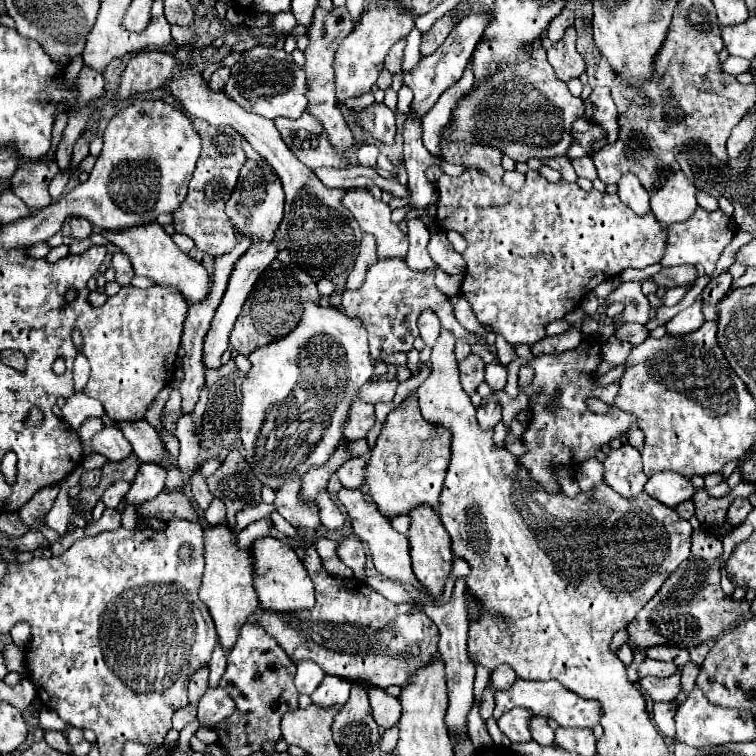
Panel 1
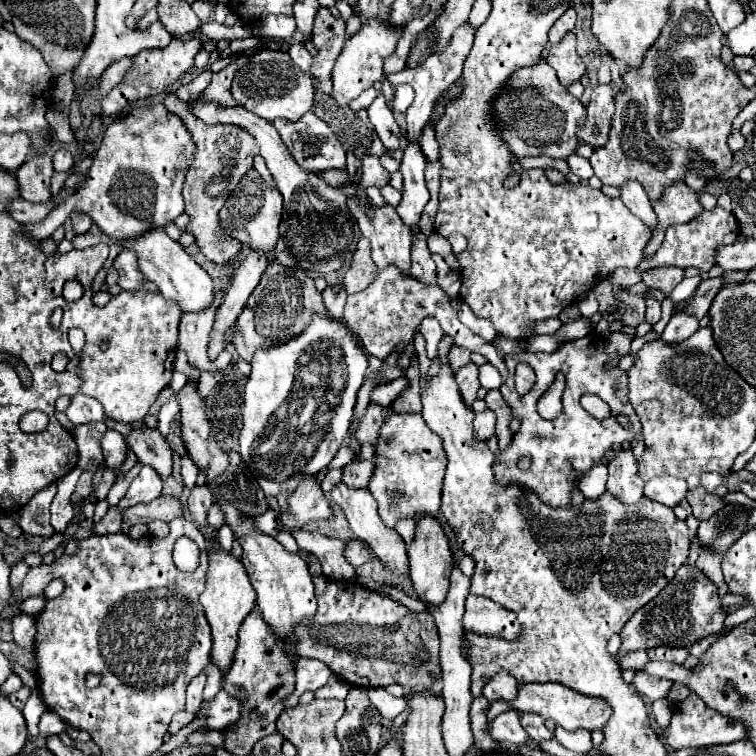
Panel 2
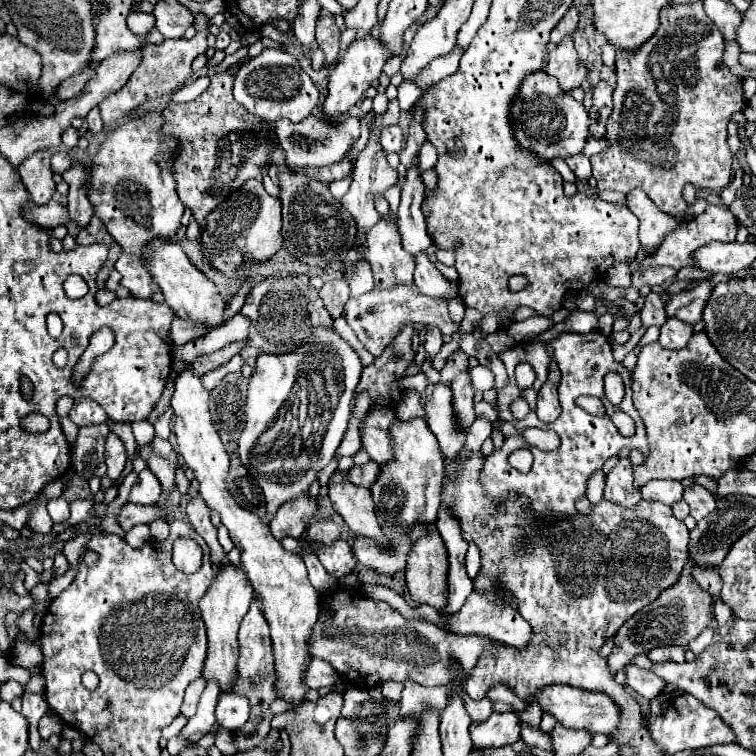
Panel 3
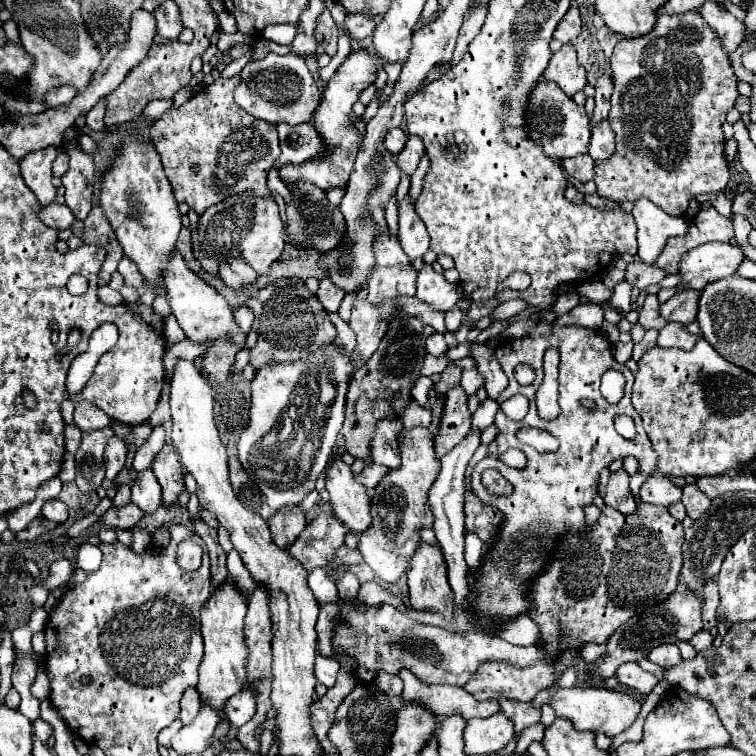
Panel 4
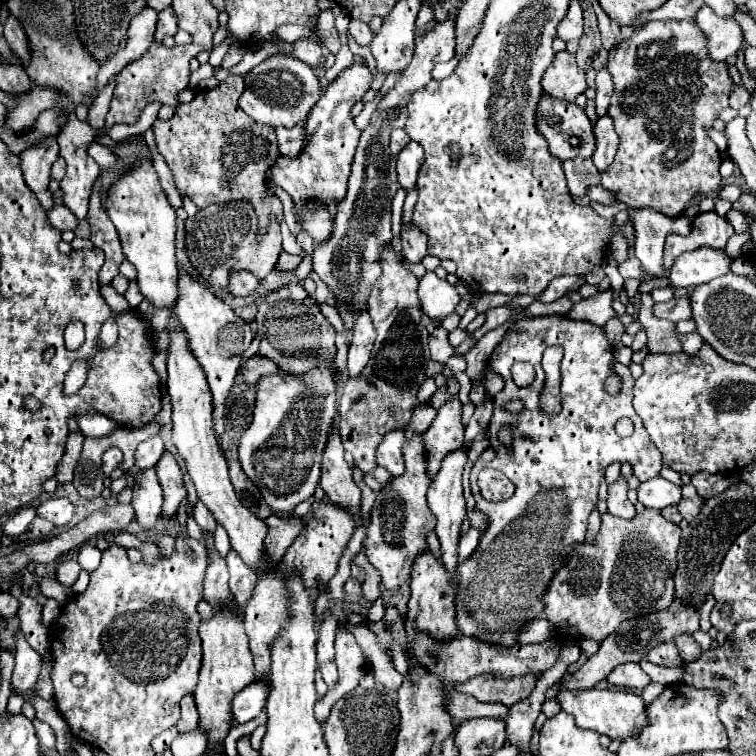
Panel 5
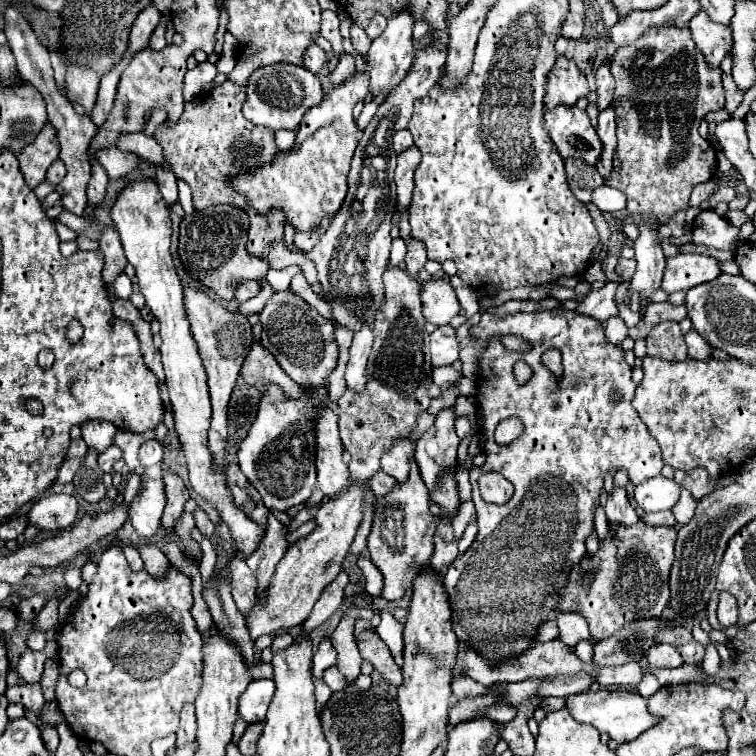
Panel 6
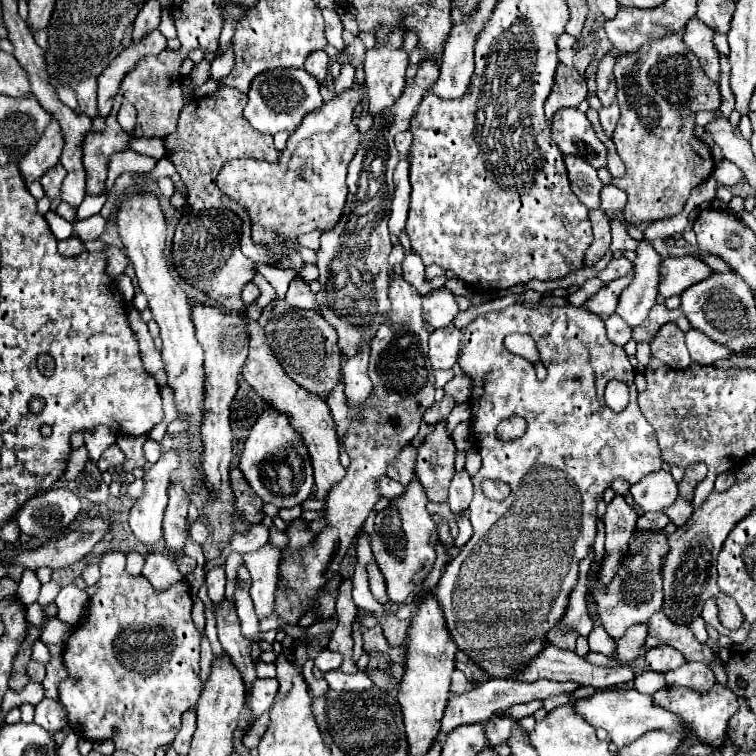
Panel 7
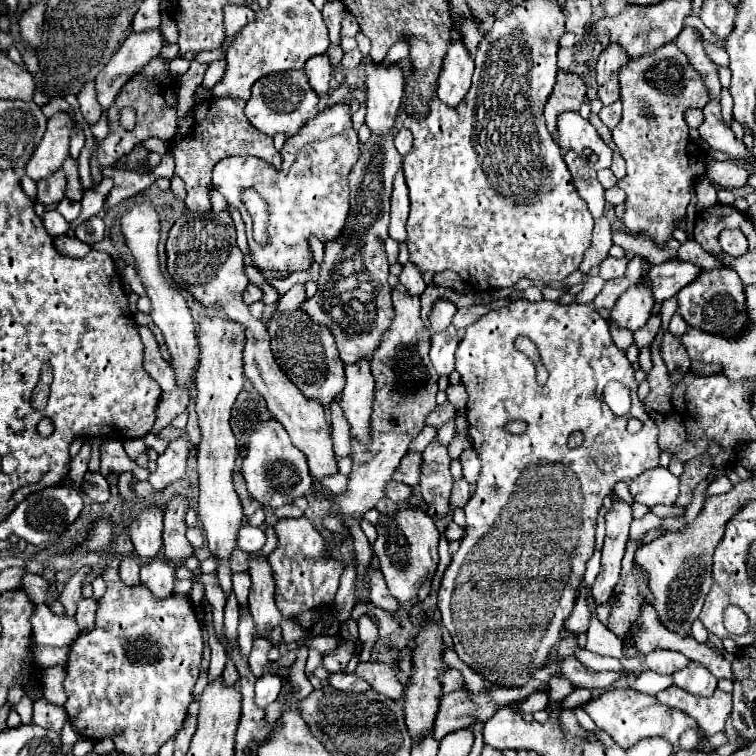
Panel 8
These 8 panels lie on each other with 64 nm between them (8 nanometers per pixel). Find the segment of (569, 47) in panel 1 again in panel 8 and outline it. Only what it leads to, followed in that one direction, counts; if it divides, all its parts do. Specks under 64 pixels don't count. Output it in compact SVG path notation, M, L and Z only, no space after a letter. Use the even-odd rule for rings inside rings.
M558 72L558 80L556 80L556 86L544 106L544 118L546 118L546 126L548 126L548 132L552 134L552 138L556 140L558 138L558 116L562 112L578 112L582 102L584 102L584 96L586 96L586 86L584 82L576 76L576 74L566 74L566 72Z

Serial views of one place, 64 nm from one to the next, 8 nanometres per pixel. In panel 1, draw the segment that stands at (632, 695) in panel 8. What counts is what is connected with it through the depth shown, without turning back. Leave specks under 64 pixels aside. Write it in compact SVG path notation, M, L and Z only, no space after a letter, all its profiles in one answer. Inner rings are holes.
M516 680L512 690L496 694L496 708L494 708L494 718L500 714L512 710L512 708L526 708L536 716L552 718L558 722L562 728L594 728L600 718L602 718L602 708L596 700L586 700L580 698L578 694L572 694L566 686L560 686L560 682L550 680L550 682L530 682L530 680Z

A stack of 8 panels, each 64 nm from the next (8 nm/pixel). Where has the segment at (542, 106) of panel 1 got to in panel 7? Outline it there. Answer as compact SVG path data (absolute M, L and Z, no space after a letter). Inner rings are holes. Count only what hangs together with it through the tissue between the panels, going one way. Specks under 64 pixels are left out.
M564 108L556 112L552 120L552 138L562 154L576 154L596 170L606 166L608 150L598 140L586 114L578 108Z

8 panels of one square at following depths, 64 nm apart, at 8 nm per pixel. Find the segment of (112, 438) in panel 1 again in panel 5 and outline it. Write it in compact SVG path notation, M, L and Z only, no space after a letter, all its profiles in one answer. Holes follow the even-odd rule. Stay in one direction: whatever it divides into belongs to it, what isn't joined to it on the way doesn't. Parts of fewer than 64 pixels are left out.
M108 448L104 454L102 454L102 468L104 468L104 474L106 476L110 476L116 468L118 468L118 464L122 462L122 450L120 448Z

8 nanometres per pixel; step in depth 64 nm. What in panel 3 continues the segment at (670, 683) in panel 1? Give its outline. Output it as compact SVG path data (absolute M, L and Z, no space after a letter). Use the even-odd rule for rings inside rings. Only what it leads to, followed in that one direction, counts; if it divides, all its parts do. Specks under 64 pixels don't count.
M628 664L624 670L626 670L626 684L648 700L656 698L660 690L666 686L666 682L660 676L656 676L652 670L642 670L634 664Z

